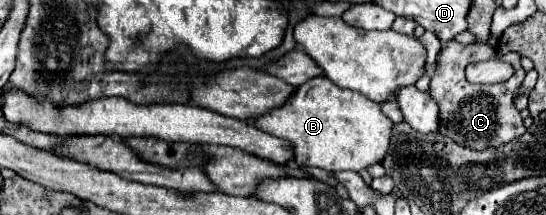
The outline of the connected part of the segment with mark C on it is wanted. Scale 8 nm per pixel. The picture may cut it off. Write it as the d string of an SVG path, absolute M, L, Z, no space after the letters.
M446 41L438 53L436 69L430 81L430 95L436 99L440 107L440 133L452 137L460 145L468 145L472 149L486 149L486 147L500 147L516 137L520 137L526 127L522 123L520 111L512 103L514 91L524 81L526 71L520 65L518 53L500 55L502 61L514 67L514 75L498 85L472 85L464 77L464 69L476 61L494 59L496 51L490 45L462 45L458 41Z

